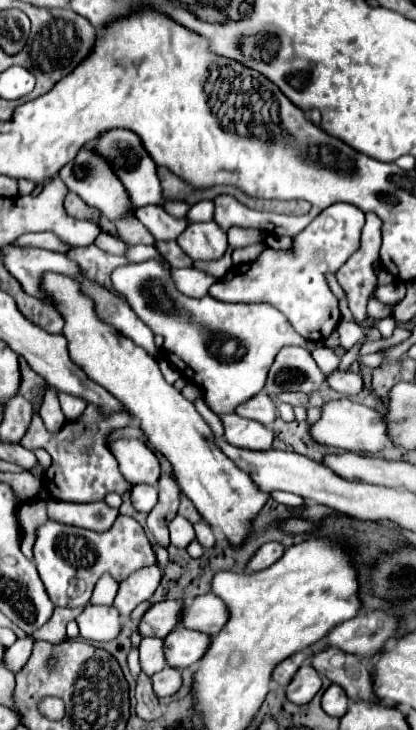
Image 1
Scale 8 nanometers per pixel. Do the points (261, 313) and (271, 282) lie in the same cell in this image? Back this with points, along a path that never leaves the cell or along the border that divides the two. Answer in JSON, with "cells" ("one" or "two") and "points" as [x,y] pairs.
{"cells":"two","points":[[224,302],[266,302],[268,305],[274,306],[279,312],[282,312],[296,332]]}

